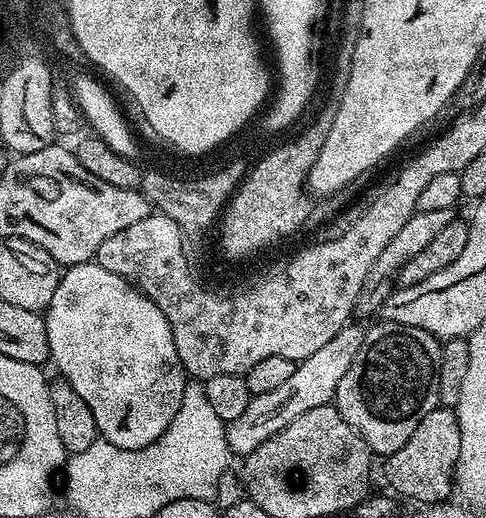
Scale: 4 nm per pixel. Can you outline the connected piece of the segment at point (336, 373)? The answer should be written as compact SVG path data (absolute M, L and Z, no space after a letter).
M347 324L320 352L312 352L310 358L305 358L303 362L295 365L292 377L285 384L280 384L280 388L275 388L272 392L255 394L250 399L248 408L244 408L236 420L226 423L226 439L231 455L245 456L250 454L268 436L276 436L280 428L292 424L296 416L304 416L304 412L312 412L312 408L329 406L334 402L334 393L338 390L340 380L344 380L344 372L352 368L352 360L356 360L356 352L360 352L362 343L363 327Z

